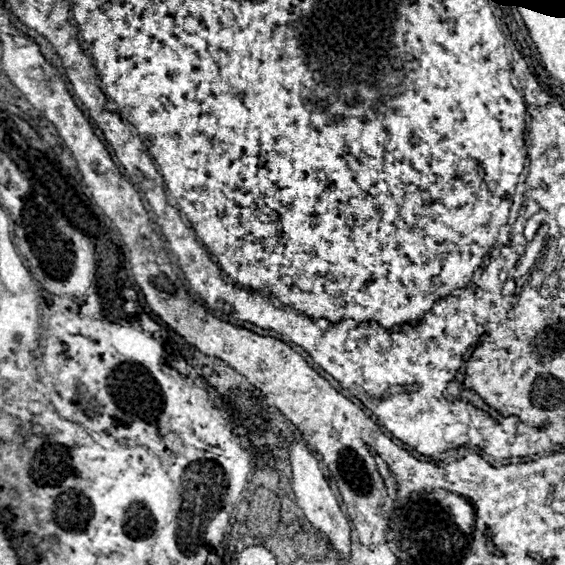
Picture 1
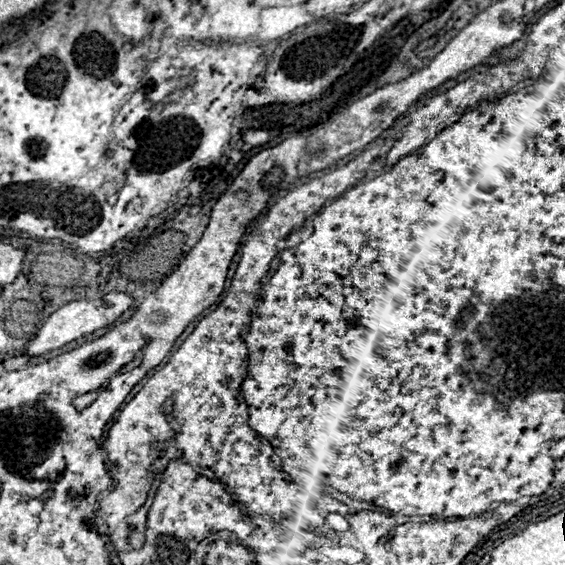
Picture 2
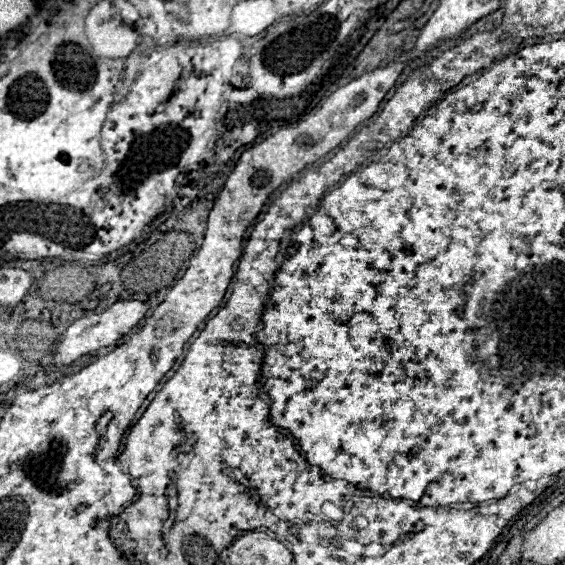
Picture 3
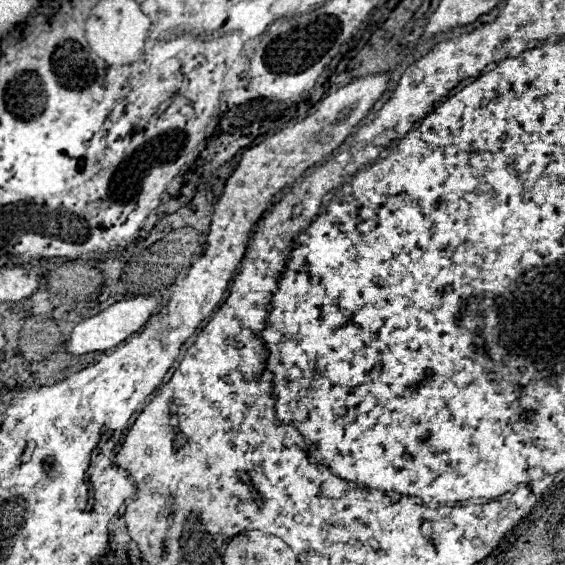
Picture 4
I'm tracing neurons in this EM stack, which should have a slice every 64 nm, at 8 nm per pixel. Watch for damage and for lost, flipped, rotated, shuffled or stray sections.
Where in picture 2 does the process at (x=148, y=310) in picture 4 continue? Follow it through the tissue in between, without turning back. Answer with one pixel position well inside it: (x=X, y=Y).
(x=81, y=318)

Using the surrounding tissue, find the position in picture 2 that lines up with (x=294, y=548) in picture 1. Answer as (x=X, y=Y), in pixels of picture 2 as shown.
(x=14, y=302)

